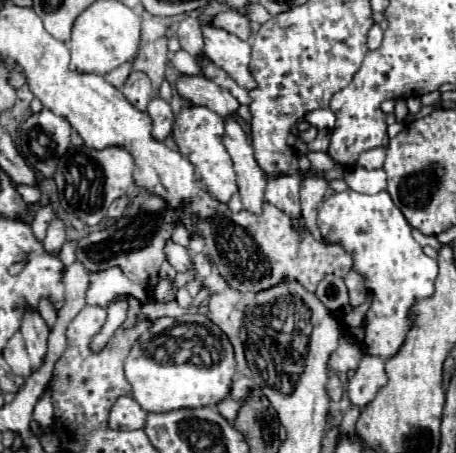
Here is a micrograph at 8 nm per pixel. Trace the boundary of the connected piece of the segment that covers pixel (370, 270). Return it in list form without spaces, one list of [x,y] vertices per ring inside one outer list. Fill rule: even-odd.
[[[351,189],[335,193],[323,201],[317,225],[327,241],[339,243],[353,253],[353,269],[365,277],[365,285],[373,293],[365,327],[367,353],[383,359],[395,357],[413,327],[413,305],[435,293],[435,279],[439,271],[437,261],[427,257],[421,245],[415,243],[411,225],[393,205],[387,191],[379,191],[375,195],[361,195]]]

